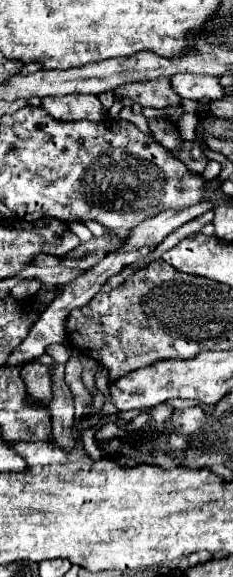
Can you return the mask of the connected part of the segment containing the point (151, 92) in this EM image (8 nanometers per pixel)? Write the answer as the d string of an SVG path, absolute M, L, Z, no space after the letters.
M155 78L143 82L129 82L129 86L119 86L117 96L129 98L143 108L177 108L181 106L181 96L173 90L171 78Z

